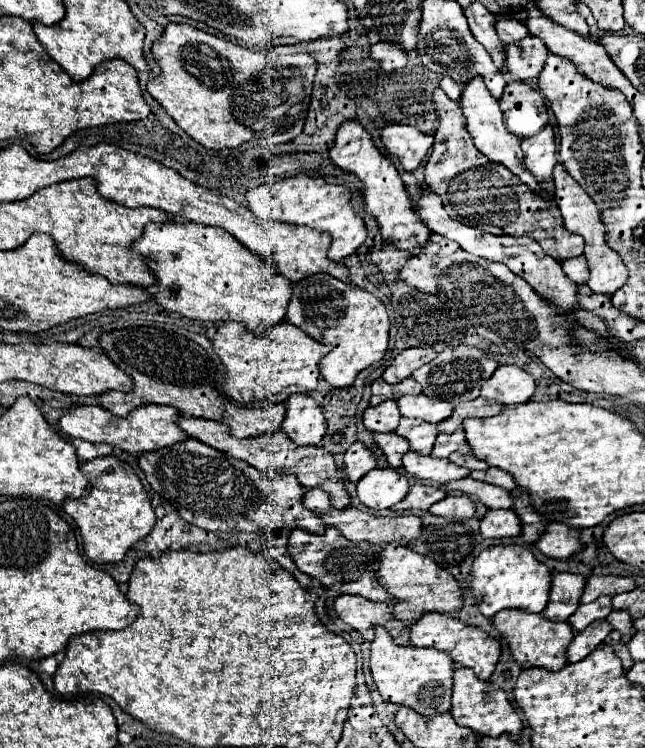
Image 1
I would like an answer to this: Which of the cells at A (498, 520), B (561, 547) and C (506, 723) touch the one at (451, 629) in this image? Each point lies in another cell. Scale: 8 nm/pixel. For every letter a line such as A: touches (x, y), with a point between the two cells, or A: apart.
A: apart
B: apart
C: touches (473, 672)

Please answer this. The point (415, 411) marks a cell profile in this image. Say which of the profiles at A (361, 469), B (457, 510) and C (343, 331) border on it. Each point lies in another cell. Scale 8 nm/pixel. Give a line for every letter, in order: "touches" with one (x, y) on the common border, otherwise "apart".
A: apart
B: apart
C: apart

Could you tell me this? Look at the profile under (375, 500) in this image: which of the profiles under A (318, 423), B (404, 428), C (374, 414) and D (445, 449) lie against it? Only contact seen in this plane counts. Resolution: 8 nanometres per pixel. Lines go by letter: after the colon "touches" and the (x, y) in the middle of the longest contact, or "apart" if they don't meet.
A: apart
B: apart
C: apart
D: apart

